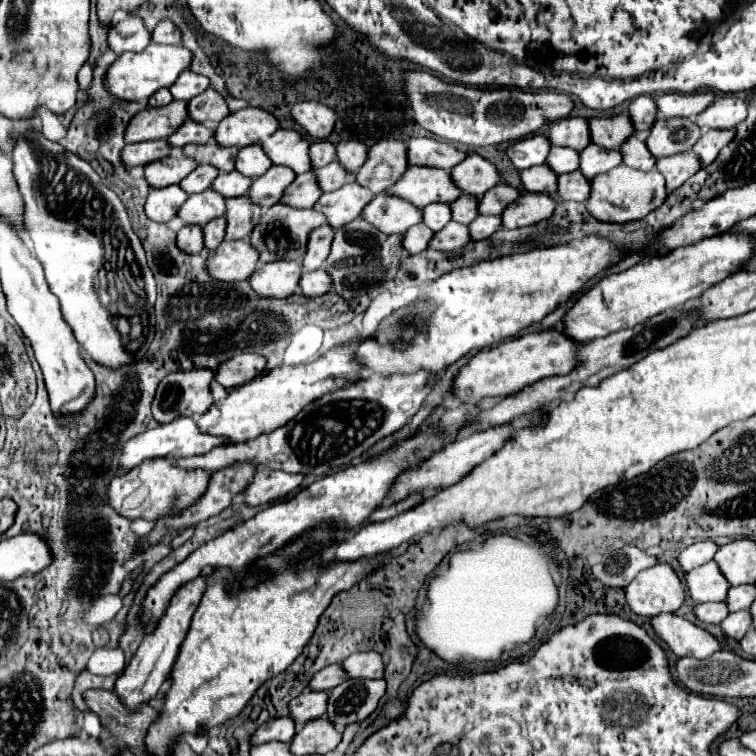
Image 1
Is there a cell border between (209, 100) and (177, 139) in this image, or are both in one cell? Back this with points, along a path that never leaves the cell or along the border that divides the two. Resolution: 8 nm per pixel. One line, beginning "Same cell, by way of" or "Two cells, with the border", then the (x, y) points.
Two cells, with the border (189, 118), (192, 121), (196, 121), (196, 123), (201, 123), (202, 125), (207, 126), (207, 128), (214, 130)

